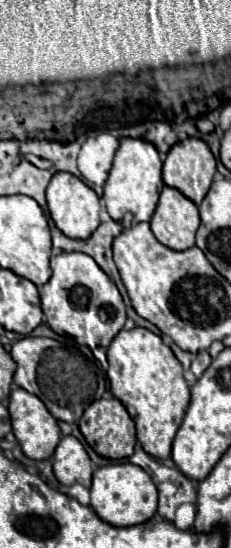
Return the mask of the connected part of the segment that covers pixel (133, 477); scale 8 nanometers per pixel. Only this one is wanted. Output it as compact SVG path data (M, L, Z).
M115 462L93 472L91 508L95 514L113 526L135 526L153 518L157 512L157 488L151 476L131 462Z

